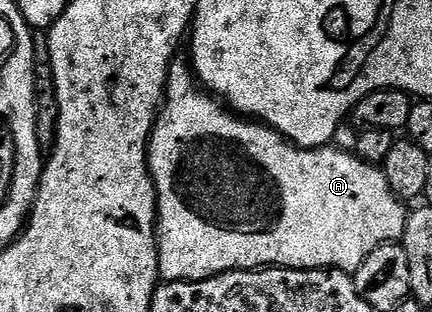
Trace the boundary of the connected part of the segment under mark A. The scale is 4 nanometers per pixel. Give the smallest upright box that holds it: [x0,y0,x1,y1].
[149,58,407,281]

